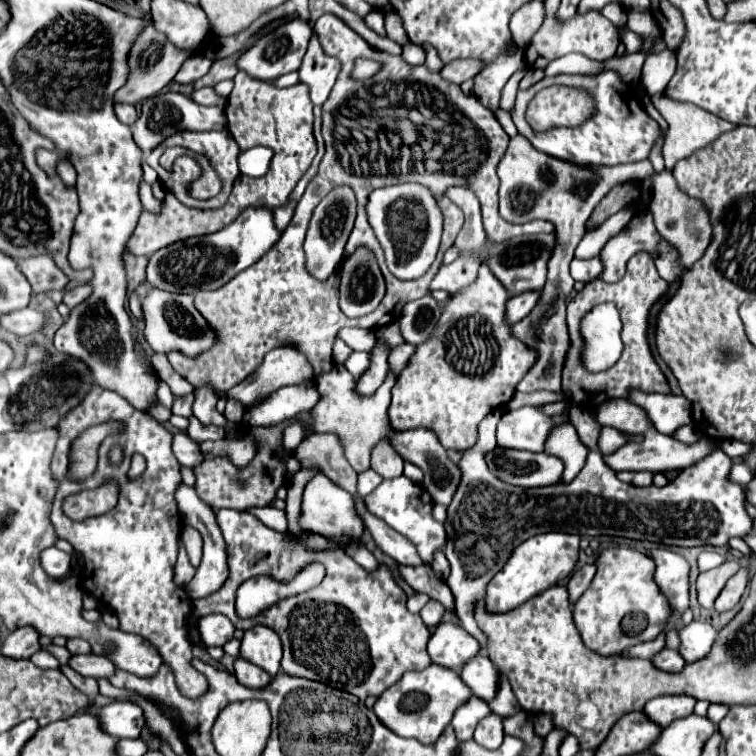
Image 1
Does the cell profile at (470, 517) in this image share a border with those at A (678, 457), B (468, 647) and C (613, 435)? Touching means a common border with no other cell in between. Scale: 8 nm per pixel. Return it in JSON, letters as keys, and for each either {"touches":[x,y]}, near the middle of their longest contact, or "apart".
{"A":{"touches":[700,460]},"B":{"touches":[469,634]},"C":{"touches":[598,442]}}

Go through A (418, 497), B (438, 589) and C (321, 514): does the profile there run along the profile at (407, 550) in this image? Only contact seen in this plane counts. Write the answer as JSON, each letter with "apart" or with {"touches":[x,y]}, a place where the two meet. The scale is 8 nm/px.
{"A":{"touches":[393,529]},"B":{"touches":[411,565]},"C":{"touches":[357,512]}}

